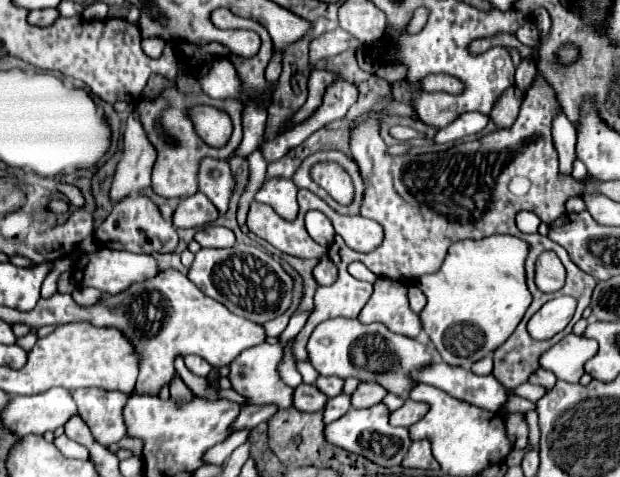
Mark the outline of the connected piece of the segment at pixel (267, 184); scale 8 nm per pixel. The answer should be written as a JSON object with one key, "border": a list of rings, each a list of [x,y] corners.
{"border":[[[274,178],[265,180],[260,192],[255,194],[255,200],[272,206],[274,212],[284,220],[293,221],[299,211],[297,193],[298,188],[291,179]]]}

